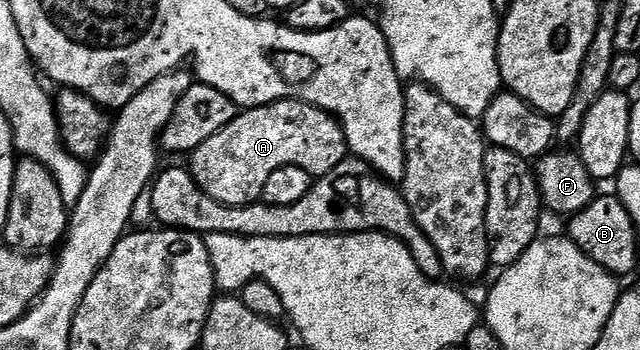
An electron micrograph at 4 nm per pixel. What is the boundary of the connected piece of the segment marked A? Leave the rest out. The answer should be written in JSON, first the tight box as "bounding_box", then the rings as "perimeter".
{"bounding_box":[190,99,348,205],"perimeter":[[[289,99],[237,112],[229,125],[223,125],[190,154],[190,172],[210,199],[223,205],[254,205],[260,201],[266,179],[278,167],[302,167],[315,179],[334,171],[348,156],[344,128],[332,114]]]}

